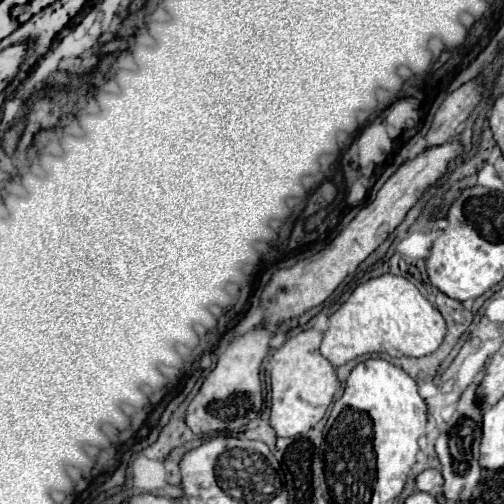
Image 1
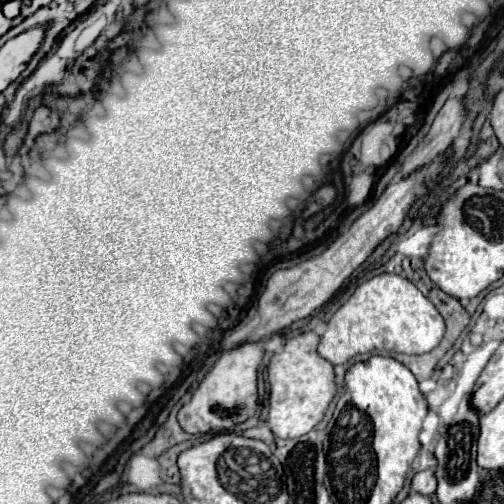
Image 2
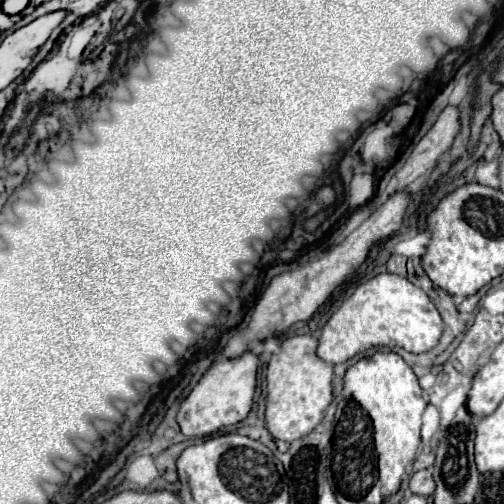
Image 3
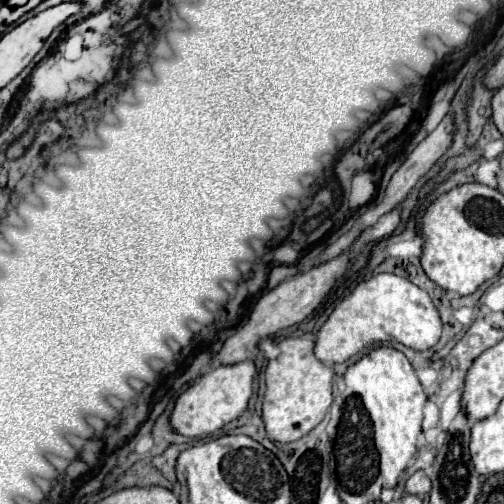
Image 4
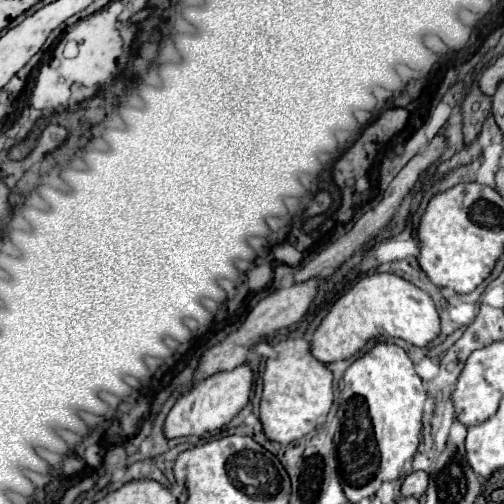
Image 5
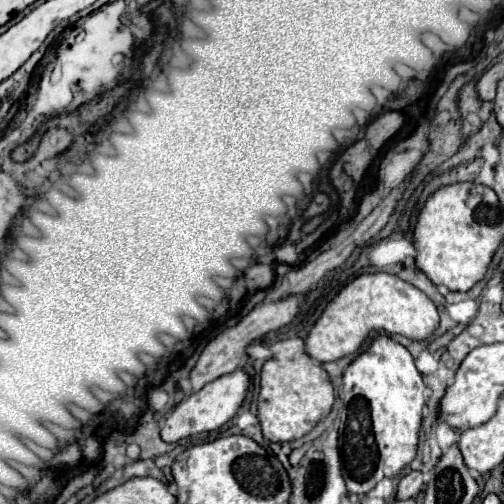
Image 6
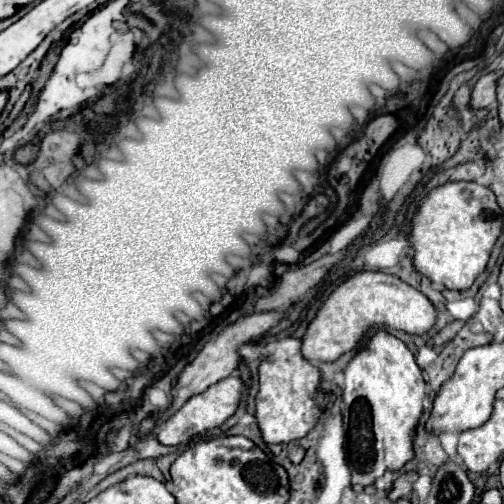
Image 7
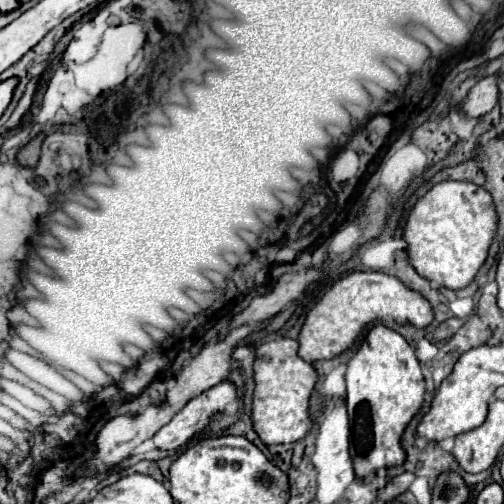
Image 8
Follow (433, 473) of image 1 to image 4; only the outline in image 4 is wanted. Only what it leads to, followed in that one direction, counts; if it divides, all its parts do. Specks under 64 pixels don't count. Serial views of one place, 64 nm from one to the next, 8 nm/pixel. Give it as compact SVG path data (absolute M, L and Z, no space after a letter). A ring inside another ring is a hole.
M424 470L414 472L408 482L406 482L406 492L408 494L416 494L416 496L426 496L432 490L432 482L428 478L428 474Z

